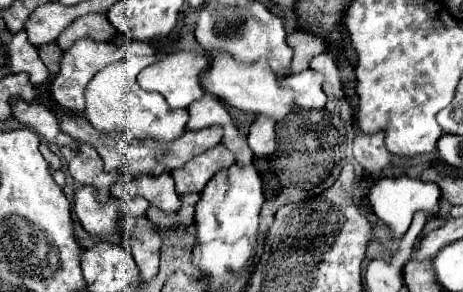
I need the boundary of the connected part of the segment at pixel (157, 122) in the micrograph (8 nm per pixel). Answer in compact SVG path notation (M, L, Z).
M138 56L122 58L102 68L86 84L84 116L100 132L124 132L126 136L136 134L136 138L156 138L162 142L178 138L186 128L188 110L186 108L170 110L170 106L166 104L164 98L160 98L160 94L142 90L136 82L140 68L142 66L138 64Z

